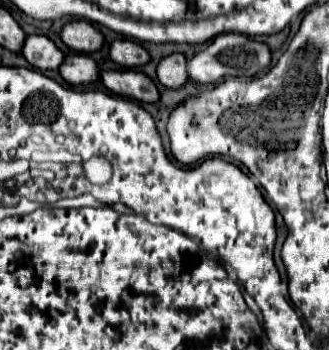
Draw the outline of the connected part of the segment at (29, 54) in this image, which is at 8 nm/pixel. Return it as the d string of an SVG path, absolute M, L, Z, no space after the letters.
M42 34L26 36L22 56L40 70L58 70L64 60L64 54L54 46L54 42Z

